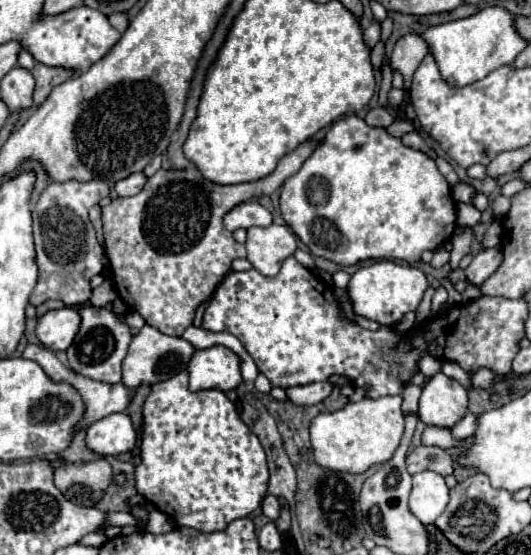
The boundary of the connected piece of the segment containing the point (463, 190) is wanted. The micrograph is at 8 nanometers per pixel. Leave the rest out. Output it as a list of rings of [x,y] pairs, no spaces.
[[[459,182],[453,190],[451,190],[451,196],[455,202],[471,202],[471,196],[475,194],[475,188],[469,186],[469,184],[463,184]]]

